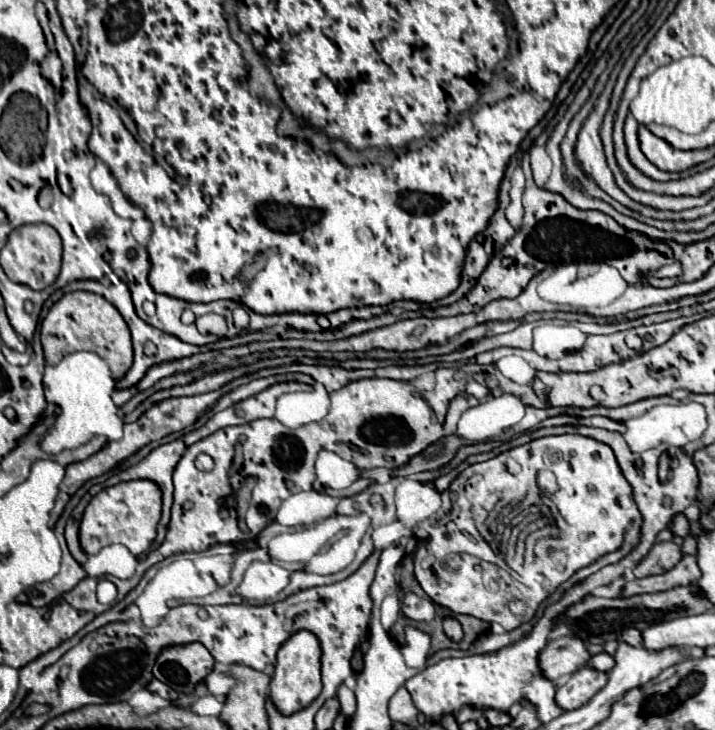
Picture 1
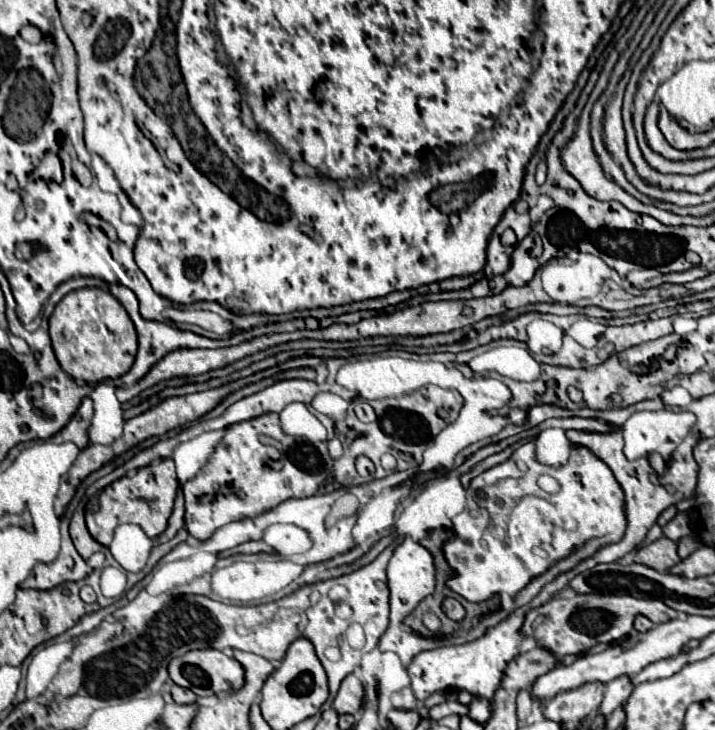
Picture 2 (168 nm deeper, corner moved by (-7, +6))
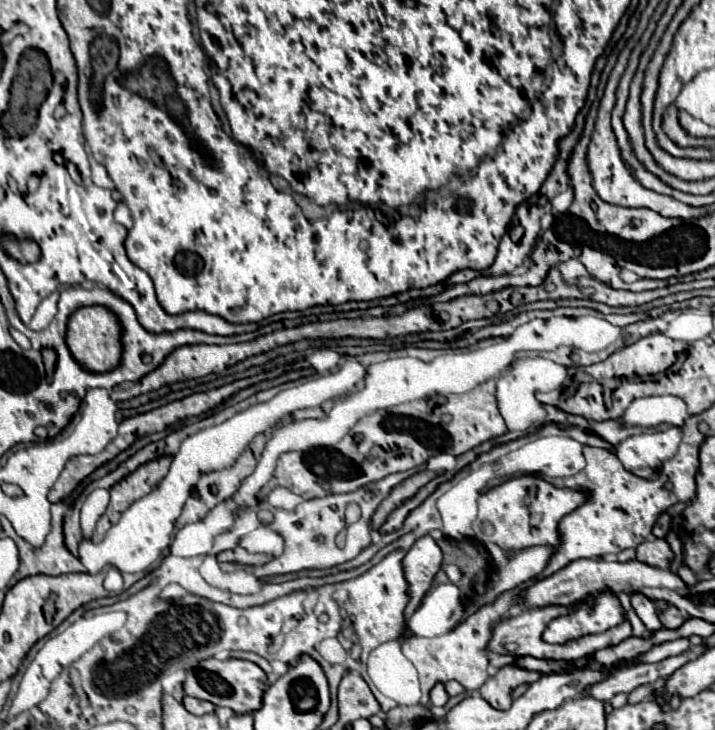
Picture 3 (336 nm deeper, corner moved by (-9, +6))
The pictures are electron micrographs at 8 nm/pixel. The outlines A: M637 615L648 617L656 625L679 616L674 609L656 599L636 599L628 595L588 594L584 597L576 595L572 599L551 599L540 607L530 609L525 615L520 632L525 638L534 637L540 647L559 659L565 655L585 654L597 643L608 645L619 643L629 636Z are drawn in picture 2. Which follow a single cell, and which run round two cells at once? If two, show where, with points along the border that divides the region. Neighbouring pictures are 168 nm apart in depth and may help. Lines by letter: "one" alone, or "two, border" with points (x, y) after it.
A: one

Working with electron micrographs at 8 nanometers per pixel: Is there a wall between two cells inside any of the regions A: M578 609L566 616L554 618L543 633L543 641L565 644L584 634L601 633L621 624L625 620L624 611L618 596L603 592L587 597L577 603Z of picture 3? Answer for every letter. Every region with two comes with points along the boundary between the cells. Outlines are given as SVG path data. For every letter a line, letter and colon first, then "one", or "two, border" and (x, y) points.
A: one

